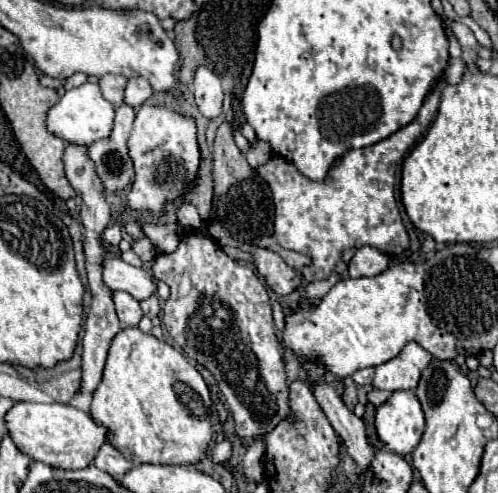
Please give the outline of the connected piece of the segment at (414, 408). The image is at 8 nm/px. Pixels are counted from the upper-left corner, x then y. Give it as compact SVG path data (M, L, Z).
M395 391L383 407L377 407L375 429L379 439L399 455L413 453L419 445L425 419L421 403L413 391Z

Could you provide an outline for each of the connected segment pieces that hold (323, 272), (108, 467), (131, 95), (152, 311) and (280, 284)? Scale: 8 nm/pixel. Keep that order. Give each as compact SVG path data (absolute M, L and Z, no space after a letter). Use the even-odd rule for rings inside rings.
M443 73L411 123L375 145L347 151L347 155L343 155L329 169L325 181L321 183L303 177L295 165L281 155L273 155L265 165L255 169L255 173L269 185L273 193L273 225L279 245L311 257L311 265L303 267L301 271L307 281L327 279L331 273L347 277L347 263L343 261L345 249L373 245L383 247L387 255L401 255L409 247L409 235L403 227L393 193L395 167L433 121L445 85L447 79Z
M105 441L105 443L99 447L99 451L97 451L95 459L93 459L93 465L95 465L97 469L109 473L111 477L123 477L123 475L133 467L133 463L127 461L109 441Z
M133 77L133 79L127 81L127 87L125 87L125 103L131 105L133 109L139 109L151 95L153 95L153 89L151 89L151 85L149 85L147 79Z
M151 295L149 299L143 299L141 301L141 309L143 309L143 313L147 315L147 317L157 317L159 315L159 311L161 311L161 305L159 305L159 299L157 299L157 295Z
M255 247L253 261L255 261L255 267L257 267L259 275L265 277L267 285L277 295L289 295L291 291L295 291L299 287L301 277L277 253L273 253L269 249Z

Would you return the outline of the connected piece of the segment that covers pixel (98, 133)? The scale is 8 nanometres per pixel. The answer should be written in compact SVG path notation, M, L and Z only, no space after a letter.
M83 83L71 91L67 91L49 111L47 111L47 131L51 135L61 137L67 143L75 145L91 145L103 137L109 137L113 129L115 109L101 95L97 83Z

